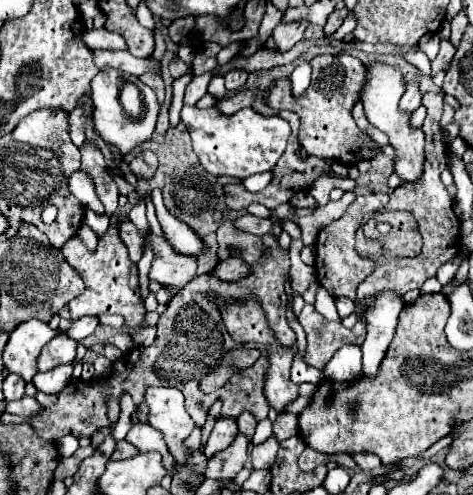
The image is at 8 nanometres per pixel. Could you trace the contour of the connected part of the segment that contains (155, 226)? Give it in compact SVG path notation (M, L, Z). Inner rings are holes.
M147 195L146 197L146 209L147 209L146 216L151 226L152 233L164 239L164 233L162 233L162 229L157 219L155 207L154 207L154 204L152 203L152 199L150 195Z

